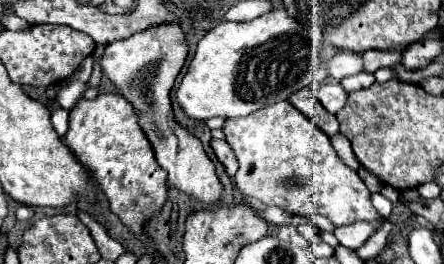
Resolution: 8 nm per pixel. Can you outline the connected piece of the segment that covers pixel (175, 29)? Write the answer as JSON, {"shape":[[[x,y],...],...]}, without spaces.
{"shape":[[[159,25],[107,45],[101,59],[101,69],[137,111],[139,125],[155,151],[157,163],[169,173],[169,183],[179,191],[201,199],[203,203],[215,203],[223,191],[215,175],[215,165],[203,151],[201,141],[175,121],[169,97],[175,79],[183,69],[187,53],[189,43],[181,25]]]}

